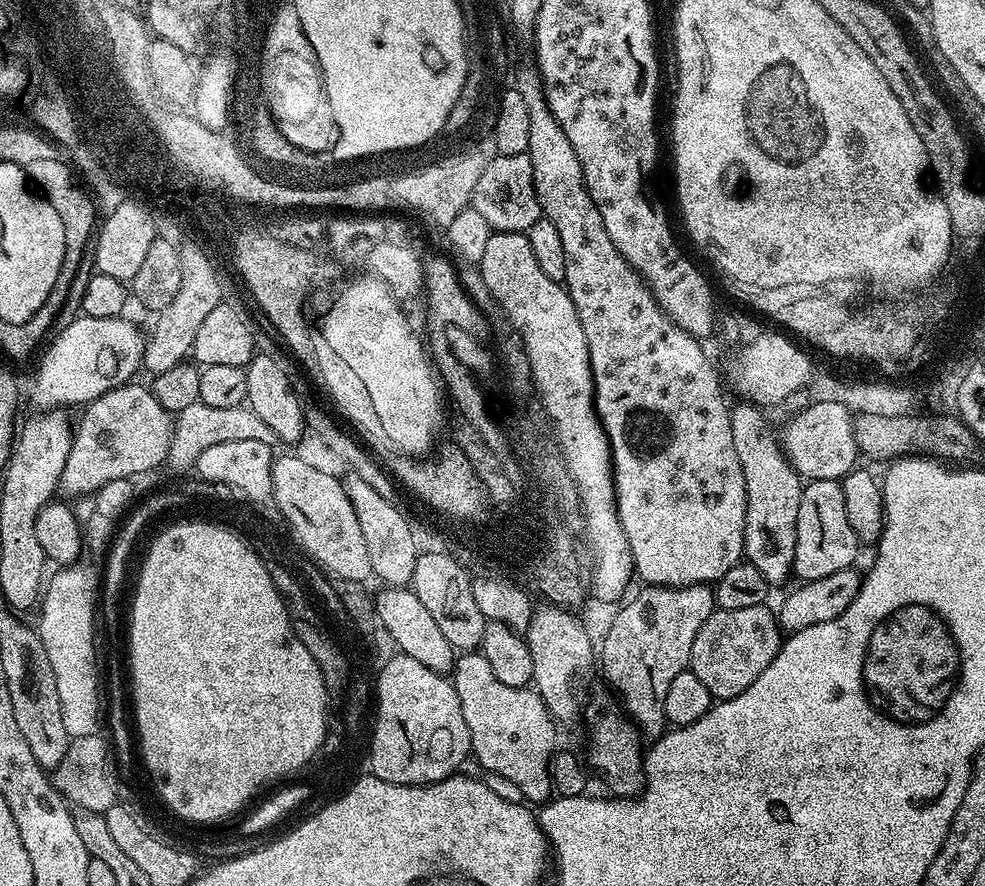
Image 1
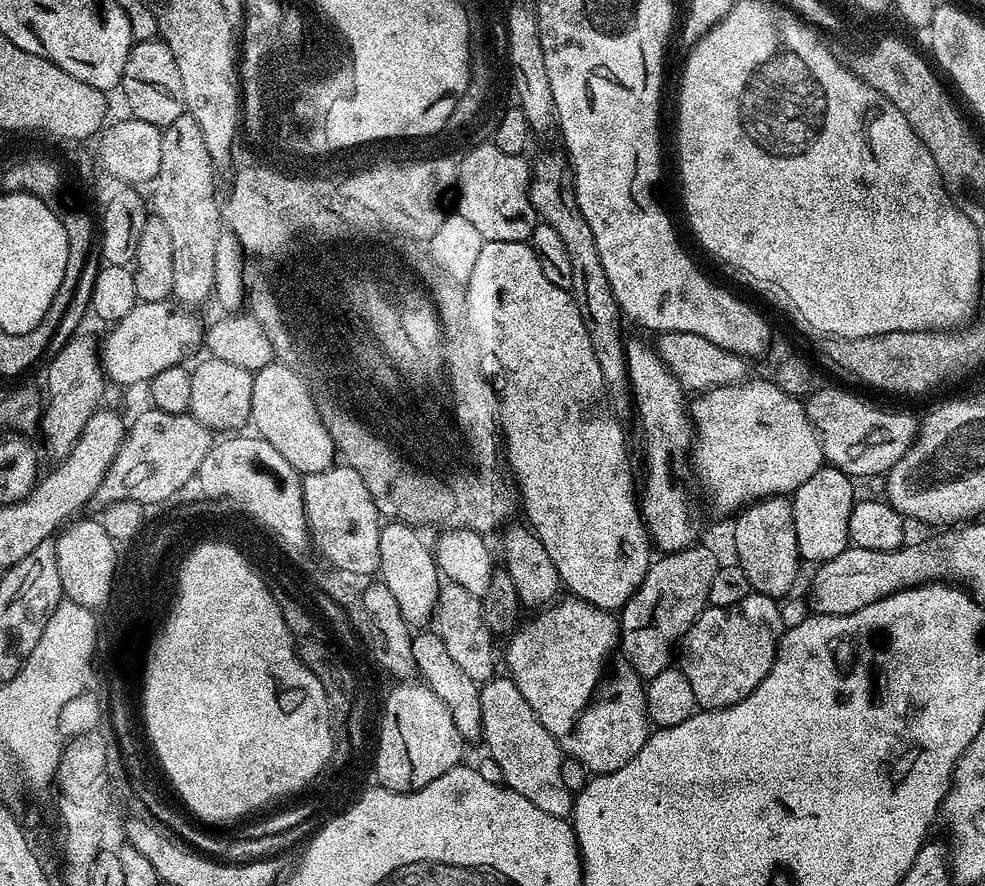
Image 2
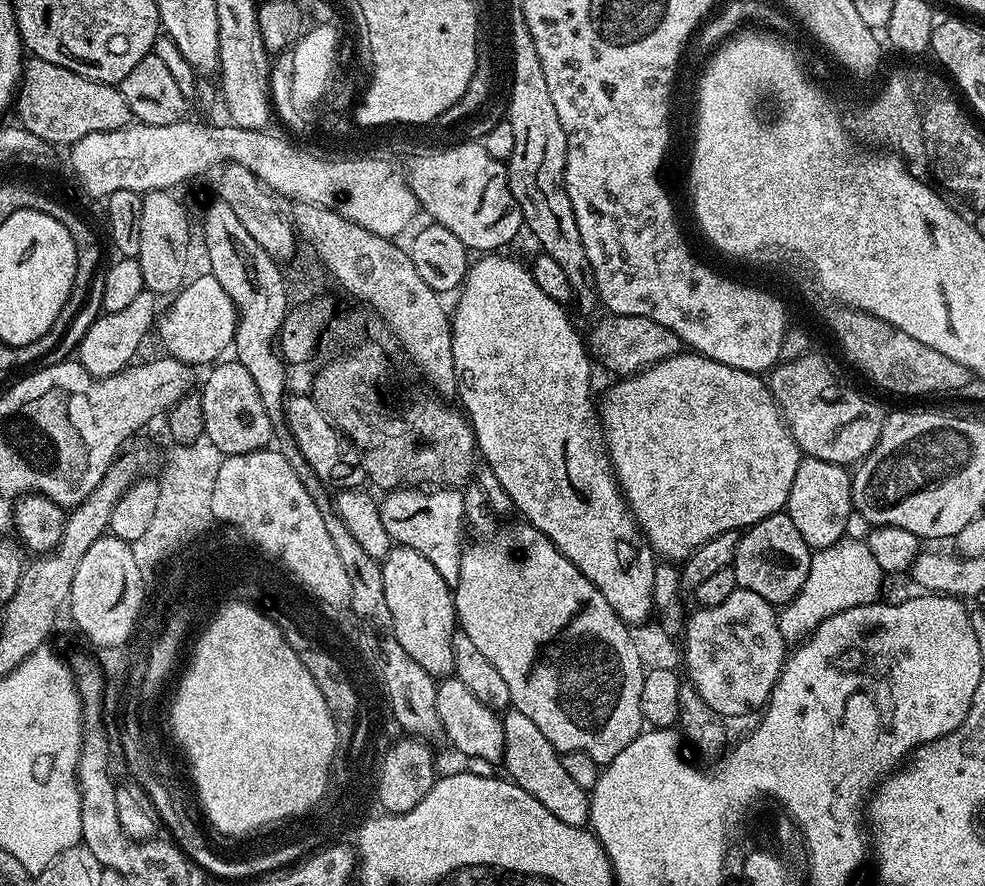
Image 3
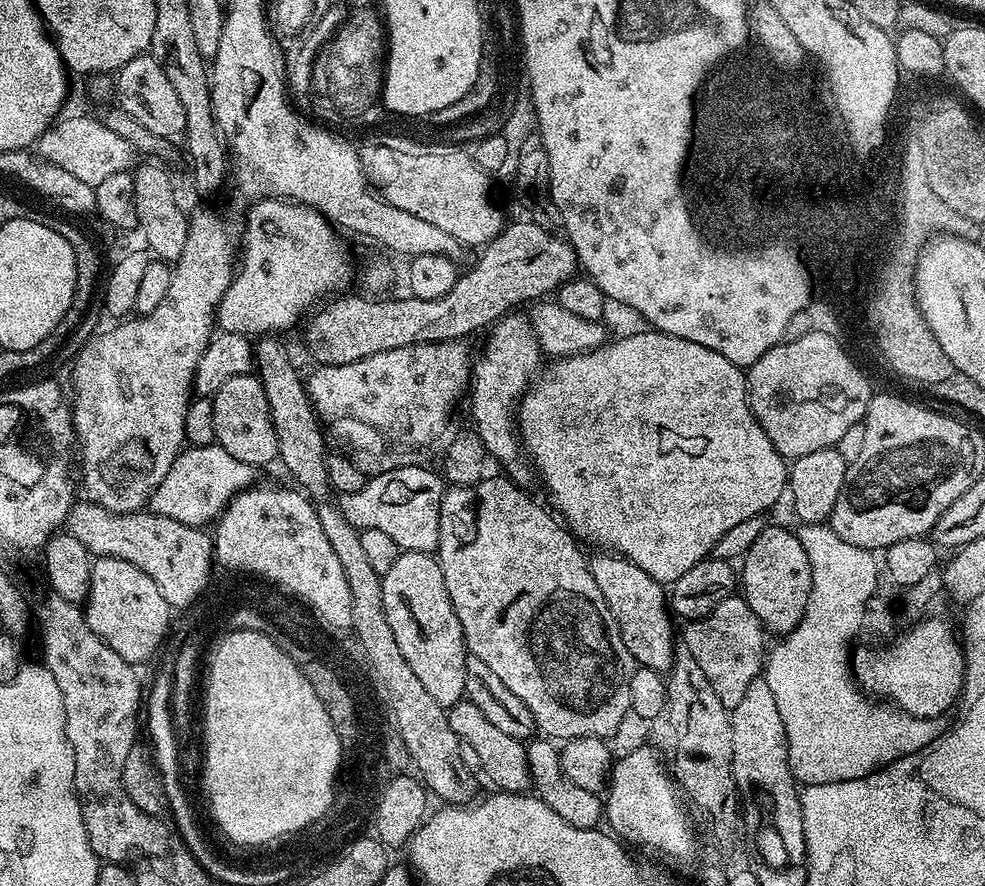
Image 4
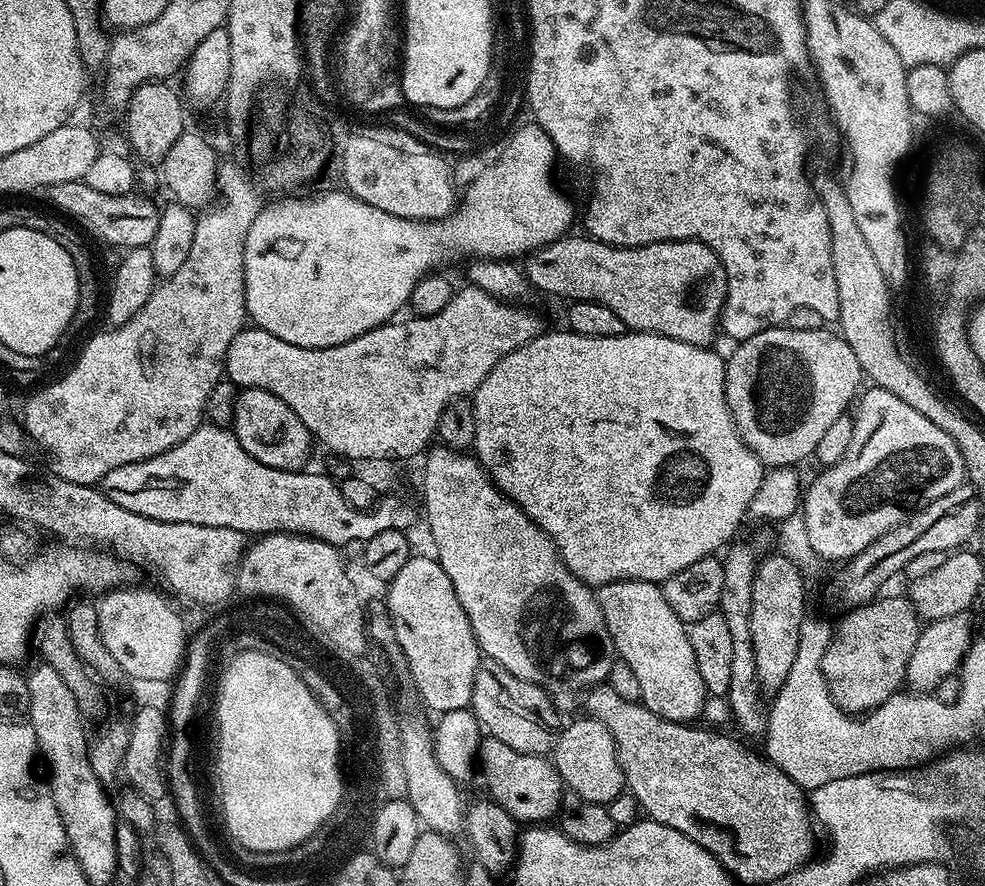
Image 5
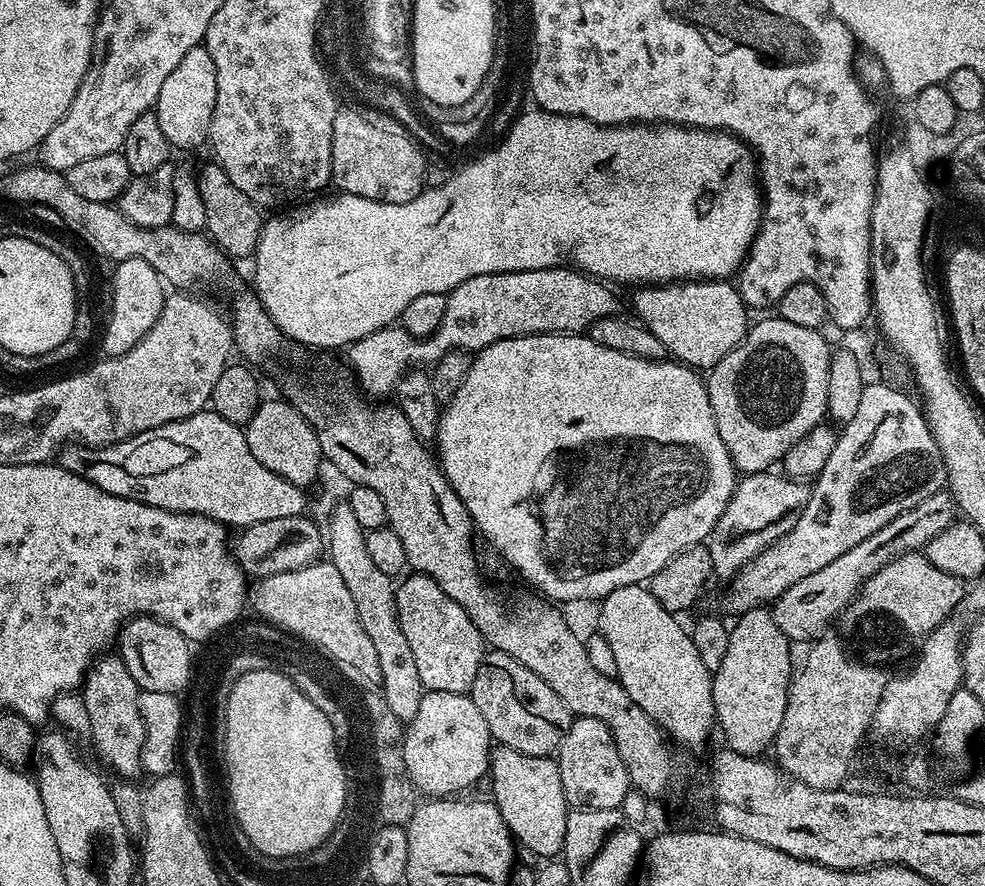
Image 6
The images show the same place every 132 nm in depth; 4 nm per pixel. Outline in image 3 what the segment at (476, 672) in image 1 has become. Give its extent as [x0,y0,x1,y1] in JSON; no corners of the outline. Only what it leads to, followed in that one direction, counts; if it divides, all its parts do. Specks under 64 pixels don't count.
[502,710,590,827]

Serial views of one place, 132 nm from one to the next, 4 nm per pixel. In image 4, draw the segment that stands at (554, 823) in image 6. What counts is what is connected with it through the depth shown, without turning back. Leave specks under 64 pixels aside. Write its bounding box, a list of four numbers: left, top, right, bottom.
[447,698,532,793]

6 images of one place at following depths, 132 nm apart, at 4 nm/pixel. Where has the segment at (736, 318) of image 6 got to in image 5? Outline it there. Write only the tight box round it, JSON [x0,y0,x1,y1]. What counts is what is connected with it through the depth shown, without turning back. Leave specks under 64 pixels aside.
[522,234,728,348]

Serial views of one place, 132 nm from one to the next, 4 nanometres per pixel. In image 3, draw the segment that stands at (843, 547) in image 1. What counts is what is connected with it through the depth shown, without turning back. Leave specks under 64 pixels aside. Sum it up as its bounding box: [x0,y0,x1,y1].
[788,456,853,550]

